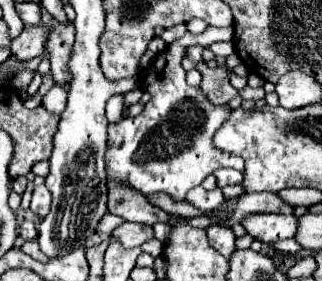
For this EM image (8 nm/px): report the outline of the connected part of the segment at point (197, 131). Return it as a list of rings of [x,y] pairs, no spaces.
[[[208,27],[202,35],[186,33],[156,57],[144,77],[144,89],[152,95],[144,111],[138,117],[108,127],[108,149],[104,155],[108,181],[120,181],[144,197],[166,193],[174,201],[182,201],[192,187],[200,185],[216,169],[232,167],[236,171],[244,171],[242,157],[222,153],[212,143],[214,133],[220,129],[230,111],[214,107],[198,87],[190,87],[186,82],[186,71],[180,65],[182,53],[188,47],[196,43],[208,47],[216,41],[232,41],[232,35],[234,27]]]

